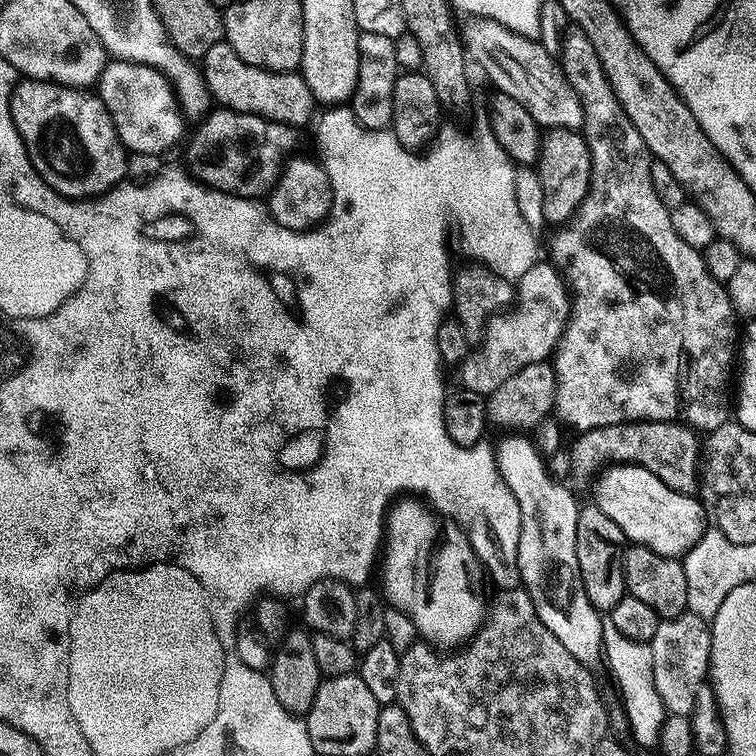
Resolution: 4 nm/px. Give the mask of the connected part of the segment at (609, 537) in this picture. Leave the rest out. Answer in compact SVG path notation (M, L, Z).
M595 506L581 507L576 523L576 545L578 546L578 570L582 574L582 586L586 586L586 596L590 602L602 614L611 613L614 606L618 606L620 599L625 596L624 586L624 553L626 551L626 541L618 522L611 518L606 518L602 510Z

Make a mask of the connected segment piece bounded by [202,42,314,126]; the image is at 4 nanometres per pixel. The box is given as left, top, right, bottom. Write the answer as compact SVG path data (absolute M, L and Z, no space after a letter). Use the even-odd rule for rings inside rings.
M226 42L215 44L210 46L210 50L206 50L202 58L202 75L209 97L219 107L293 126L301 126L308 119L308 123L313 119L314 101L310 86L306 86L299 71L268 72L264 68L250 66L250 62L238 58L238 54Z

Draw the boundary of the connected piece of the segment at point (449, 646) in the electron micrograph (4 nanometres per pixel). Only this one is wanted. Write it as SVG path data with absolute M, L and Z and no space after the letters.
M400 498L391 505L386 516L386 539L382 544L378 576L379 572L380 584L384 587L383 599L393 609L404 611L416 624L417 633L437 649L452 650L467 644L484 622L486 569L474 554L472 543L468 541L468 533L459 524L454 524L447 518L438 519L437 513L419 499Z

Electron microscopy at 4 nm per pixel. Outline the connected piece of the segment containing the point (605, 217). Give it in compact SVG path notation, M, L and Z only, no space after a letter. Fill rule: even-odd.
M569 26L565 30L562 41L561 54L558 63L564 69L564 77L570 82L570 86L578 94L584 111L584 126L582 135L590 150L590 162L592 173L590 174L590 186L586 198L578 206L571 220L563 226L557 227L552 236L551 263L560 269L571 296L570 315L568 325L554 349L554 355L550 363L556 375L556 403L554 405L555 419L561 425L576 428L577 433L588 432L591 428L601 428L611 424L626 424L629 420L671 420L681 424L687 424L689 428L700 434L713 432L718 426L729 423L730 420L730 388L728 383L734 380L734 353L738 348L738 324L734 319L732 303L728 297L725 285L720 284L706 270L706 262L701 249L686 246L682 238L678 238L678 230L674 230L674 222L670 209L654 194L654 182L650 182L650 166L653 162L653 154L642 142L642 134L634 130L634 122L626 118L626 110L618 102L614 90L606 76L606 70L602 70L602 62L598 62L598 53L594 51L594 45L590 38L582 34L582 30L575 26Z

